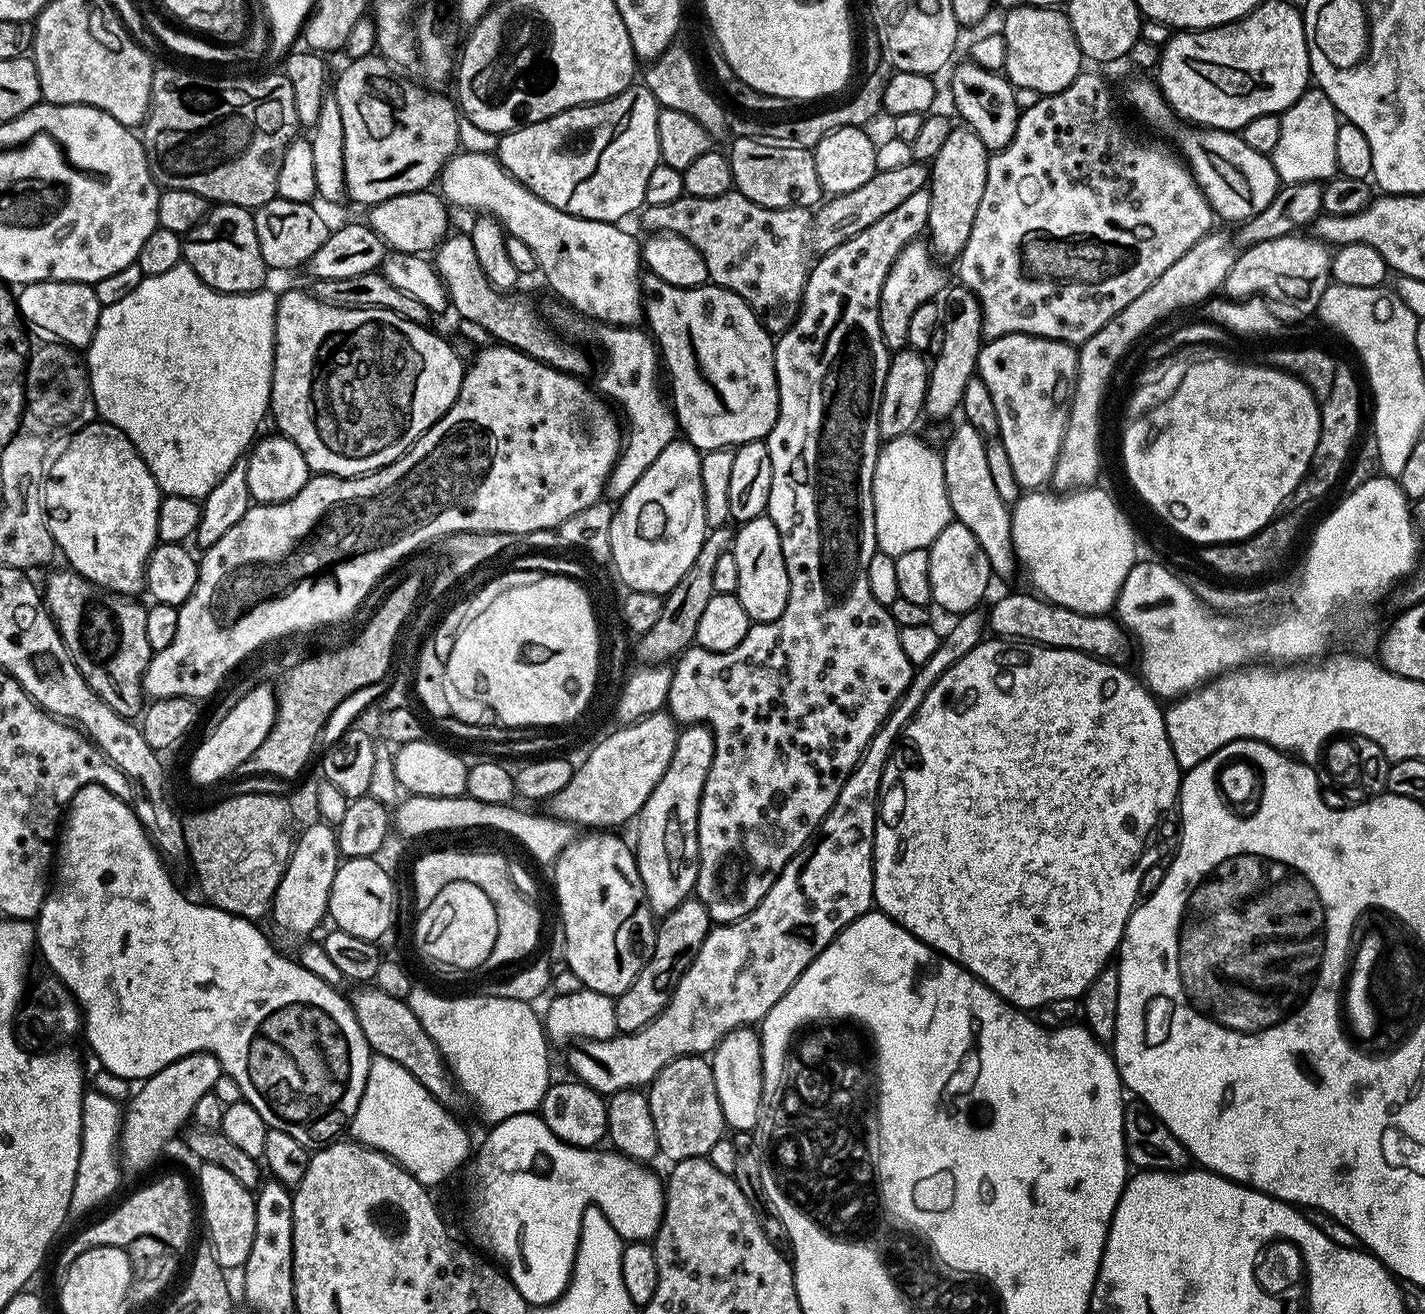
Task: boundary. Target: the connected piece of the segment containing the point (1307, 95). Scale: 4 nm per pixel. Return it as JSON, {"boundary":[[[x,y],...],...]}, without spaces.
{"boundary":[[[1312,86],[1305,90],[1280,116],[1282,135],[1270,157],[1276,175],[1284,184],[1302,182],[1327,182],[1337,175],[1334,142],[1338,138],[1342,120],[1336,107],[1326,98],[1321,88]]]}

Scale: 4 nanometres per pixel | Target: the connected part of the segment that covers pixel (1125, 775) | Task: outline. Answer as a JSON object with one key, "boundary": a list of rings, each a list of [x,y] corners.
{"boundary":[[[985,638],[978,646],[974,646],[974,650],[970,650],[970,654],[966,654],[966,658],[954,662],[954,666],[950,666],[950,670],[946,670],[946,674],[942,674],[942,678],[938,678],[938,682],[934,682],[932,689],[926,694],[922,706],[918,706],[916,717],[900,733],[896,740],[896,747],[892,749],[892,756],[886,762],[886,770],[880,783],[882,799],[878,805],[876,818],[876,841],[872,847],[872,895],[875,907],[885,916],[889,916],[895,924],[901,924],[906,931],[917,936],[922,943],[929,944],[935,952],[949,956],[956,964],[961,964],[967,972],[972,972],[986,986],[990,986],[1000,997],[1016,1008],[1035,1010],[1046,1006],[1046,1002],[1058,1002],[1058,998],[1074,1000],[1083,997],[1090,982],[1094,982],[1094,978],[1098,978],[1098,974],[1103,968],[1109,967],[1111,960],[1108,959],[1111,956],[1113,959],[1117,955],[1128,919],[1141,895],[1141,893],[1139,894],[1140,883],[1144,880],[1144,871],[1151,866],[1152,855],[1159,850],[1160,839],[1163,838],[1168,824],[1175,825],[1178,820],[1182,770],[1174,758],[1174,750],[1170,746],[1170,738],[1166,734],[1165,709],[1162,707],[1161,701],[1148,691],[1148,685],[1144,683],[1143,679],[1136,674],[1131,676],[1127,672],[1128,670],[1127,667],[1109,664],[1107,660],[1100,660],[1096,656],[1087,656],[1085,652],[1078,650],[1048,648],[1044,644],[1030,644],[1022,640]]]}

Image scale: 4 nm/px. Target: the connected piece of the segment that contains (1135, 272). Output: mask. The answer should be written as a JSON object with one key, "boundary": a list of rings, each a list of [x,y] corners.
{"boundary":[[[1082,70],[1060,92],[1049,96],[1040,96],[1032,105],[1025,107],[1018,118],[1018,130],[1014,130],[1014,138],[1010,138],[1010,146],[991,153],[986,170],[986,190],[982,193],[982,202],[978,202],[978,214],[974,217],[974,230],[970,230],[970,238],[966,238],[966,246],[958,257],[960,264],[959,283],[969,288],[980,300],[980,309],[984,315],[985,341],[997,340],[999,336],[1022,334],[1023,336],[1041,336],[1044,340],[1060,340],[1064,344],[1079,346],[1087,342],[1114,314],[1118,314],[1142,290],[1150,290],[1194,242],[1213,231],[1214,213],[1210,202],[1202,194],[1198,182],[1192,176],[1188,165],[1175,151],[1172,152],[1164,144],[1155,144],[1152,140],[1143,140],[1135,136],[1124,125],[1122,117],[1116,113],[1116,100],[1112,97],[1112,88],[1096,72]]]}

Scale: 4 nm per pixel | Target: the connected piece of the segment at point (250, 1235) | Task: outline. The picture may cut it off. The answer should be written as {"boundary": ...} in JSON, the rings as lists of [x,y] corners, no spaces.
{"boundary":[[[205,1164],[203,1167],[199,1169],[200,1172],[200,1196],[198,1192],[198,1200],[204,1203],[204,1220],[208,1223],[208,1236],[207,1239],[210,1241],[212,1249],[214,1250],[214,1254],[216,1255],[216,1260],[220,1265],[225,1268],[225,1270],[232,1270],[232,1268],[236,1268],[236,1270],[243,1269],[245,1262],[250,1258],[250,1246],[254,1246],[254,1214],[256,1213],[256,1201],[254,1199],[253,1193],[249,1191],[249,1189],[244,1188],[242,1186],[242,1182],[237,1182],[231,1174],[226,1174],[226,1170],[222,1170],[218,1166],[214,1166],[213,1164]]]}

